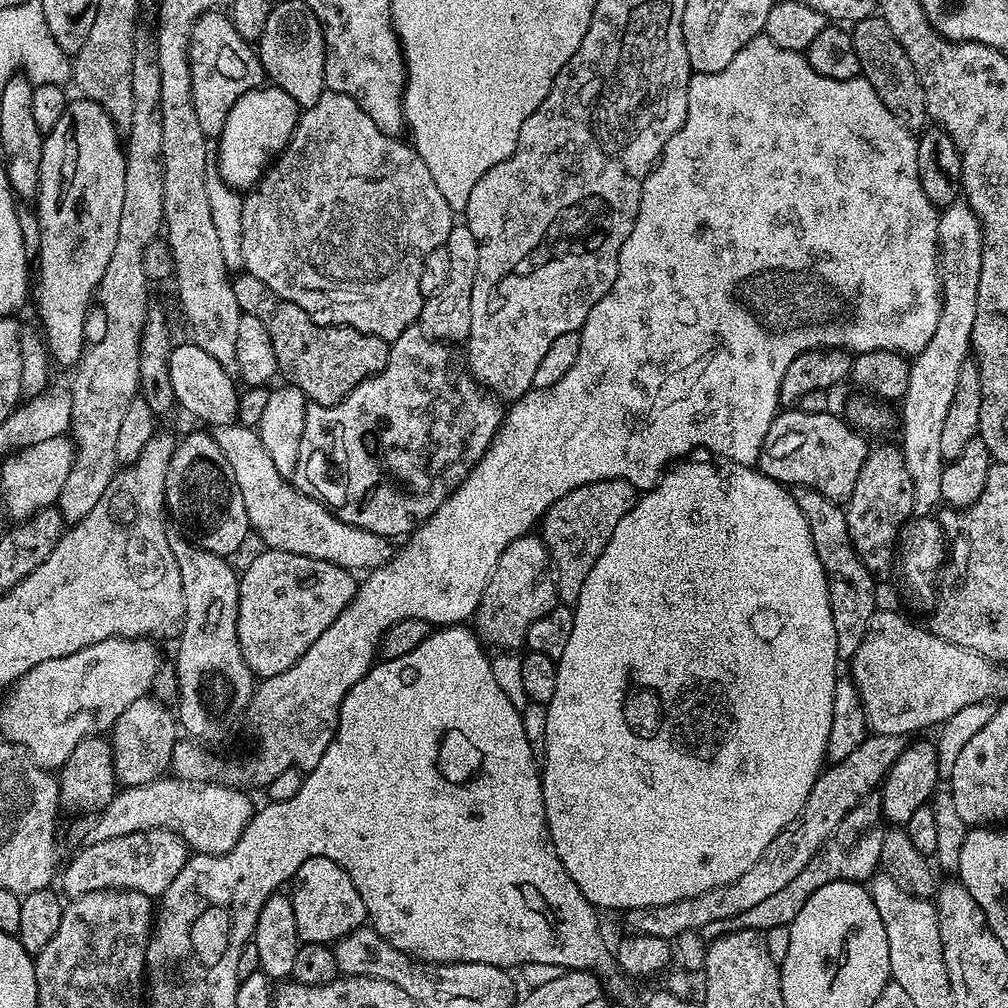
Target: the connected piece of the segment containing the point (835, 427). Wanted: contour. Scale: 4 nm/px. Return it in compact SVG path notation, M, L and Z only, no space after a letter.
M799 410L777 411L762 442L759 471L779 484L797 484L797 489L817 492L843 505L850 494L854 494L854 485L858 482L858 474L862 474L870 444L864 441L867 440L865 433L856 431L847 419L832 415L831 411L822 414L806 414Z

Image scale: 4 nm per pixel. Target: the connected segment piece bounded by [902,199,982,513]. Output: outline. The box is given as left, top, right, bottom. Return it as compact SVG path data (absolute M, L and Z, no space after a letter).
M958 199L940 212L938 222L938 267L940 269L940 317L938 326L922 350L911 361L912 369L908 387L902 393L904 399L904 444L902 451L906 470L910 470L910 482L914 482L915 511L928 512L935 504L941 503L942 470L946 461L942 458L942 426L946 423L946 414L950 411L950 402L954 399L954 390L958 387L958 374L969 359L972 347L972 327L974 314L978 310L978 277L982 274L982 230L980 220L974 210L963 199Z

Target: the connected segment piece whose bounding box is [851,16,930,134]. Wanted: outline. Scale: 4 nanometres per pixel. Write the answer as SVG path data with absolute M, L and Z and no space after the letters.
M871 16L855 21L851 34L861 76L873 86L882 104L898 118L898 122L902 122L902 126L908 128L909 132L919 134L925 131L930 124L928 108L925 105L925 91L917 71L906 55L906 50L903 50L894 38L890 26L879 16Z

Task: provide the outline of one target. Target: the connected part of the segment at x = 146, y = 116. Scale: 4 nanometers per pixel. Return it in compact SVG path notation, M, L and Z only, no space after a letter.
M137 43L132 71L134 115L126 129L126 190L122 197L122 218L118 221L118 239L106 265L106 274L98 289L98 304L104 307L104 333L97 344L89 343L71 373L70 391L73 398L71 439L75 443L73 468L67 475L58 501L60 515L65 521L86 518L106 486L118 471L116 446L118 430L126 406L138 395L139 344L144 320L150 309L148 303L148 268L144 265L144 251L152 239L162 232L163 218L163 152L162 152L162 74L158 74L155 43Z

